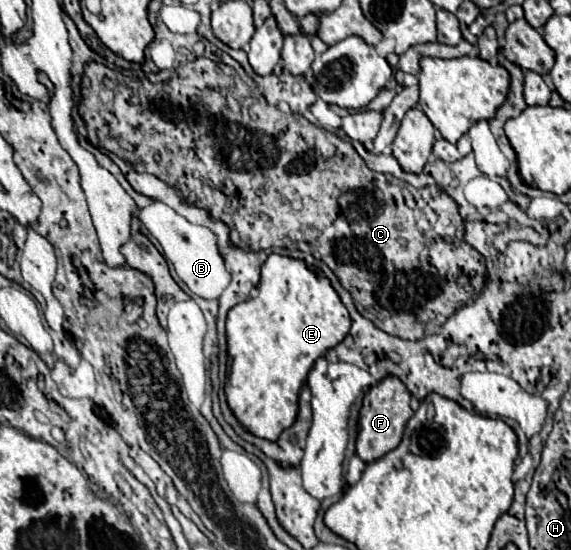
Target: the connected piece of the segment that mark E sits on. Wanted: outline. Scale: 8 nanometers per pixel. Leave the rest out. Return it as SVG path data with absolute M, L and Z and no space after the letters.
M271 253L261 267L259 295L235 305L227 313L227 353L231 355L231 369L225 395L235 419L255 437L277 441L279 433L295 423L299 411L299 391L305 385L313 363L323 357L327 349L333 349L345 339L349 325L349 313L327 279L319 277L303 261Z

